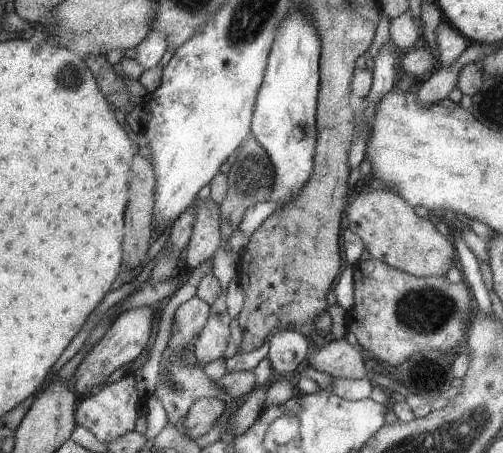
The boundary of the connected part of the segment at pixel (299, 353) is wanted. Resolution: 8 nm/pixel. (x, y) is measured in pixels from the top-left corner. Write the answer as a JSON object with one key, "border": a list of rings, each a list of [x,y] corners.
{"border":[[[288,329],[274,334],[270,340],[268,357],[274,370],[284,375],[298,368],[306,358],[308,348],[308,336],[298,329]]]}

